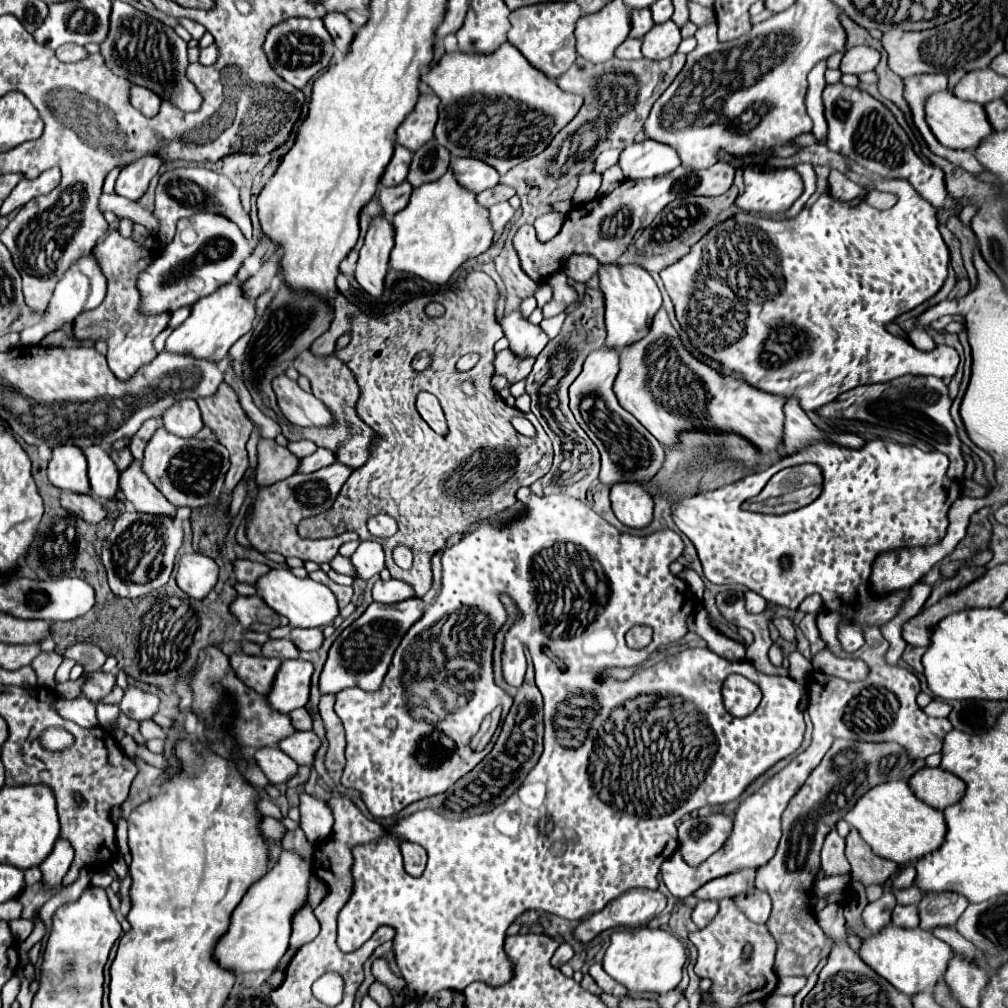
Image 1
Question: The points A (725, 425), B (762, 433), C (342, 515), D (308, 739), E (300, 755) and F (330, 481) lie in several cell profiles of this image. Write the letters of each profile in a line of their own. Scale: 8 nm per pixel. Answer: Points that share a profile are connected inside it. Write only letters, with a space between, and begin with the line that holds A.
A B
C
D E
F

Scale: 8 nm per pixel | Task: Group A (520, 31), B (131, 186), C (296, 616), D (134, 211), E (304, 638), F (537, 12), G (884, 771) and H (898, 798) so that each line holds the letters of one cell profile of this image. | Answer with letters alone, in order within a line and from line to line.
A F
B
C
D
E
G
H

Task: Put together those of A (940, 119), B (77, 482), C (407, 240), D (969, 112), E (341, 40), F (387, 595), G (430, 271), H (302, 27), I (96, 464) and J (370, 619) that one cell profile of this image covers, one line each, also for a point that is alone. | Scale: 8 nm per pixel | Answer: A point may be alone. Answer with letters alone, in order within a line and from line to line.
A D
B
C G
E
F
H
I
J

